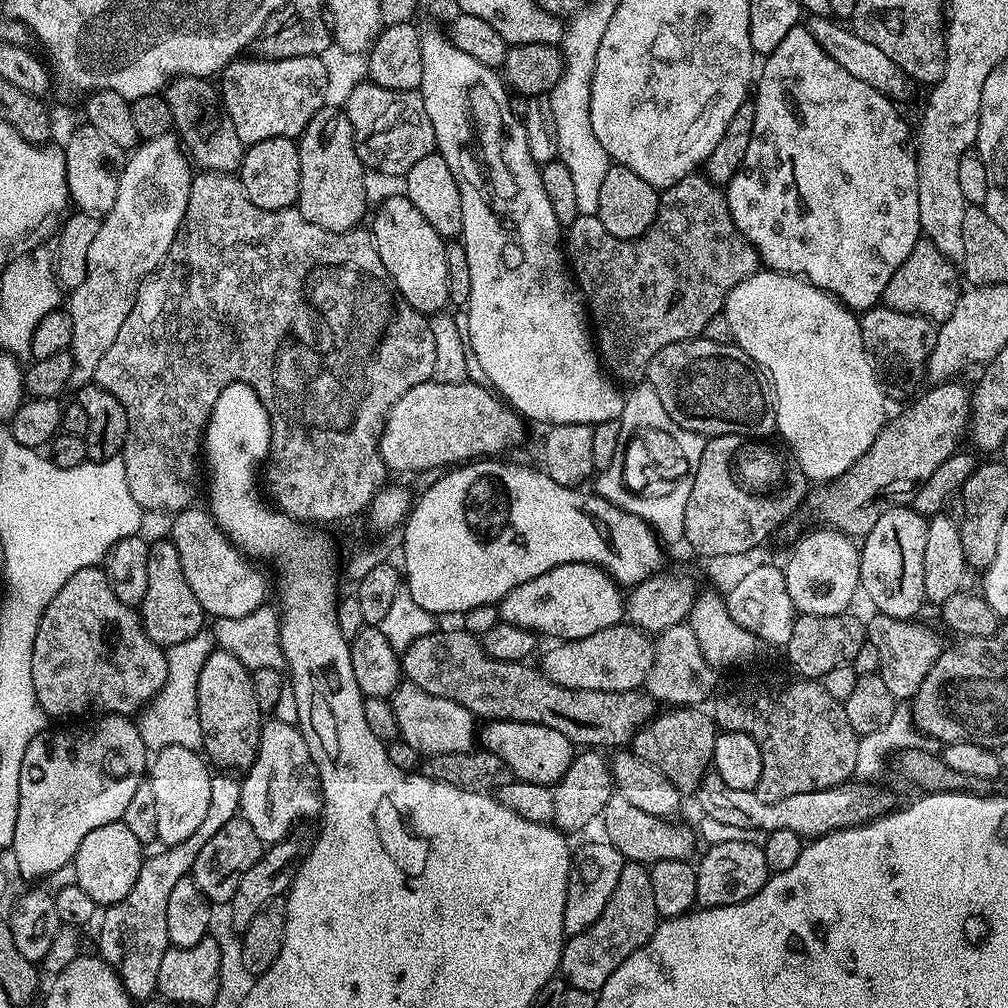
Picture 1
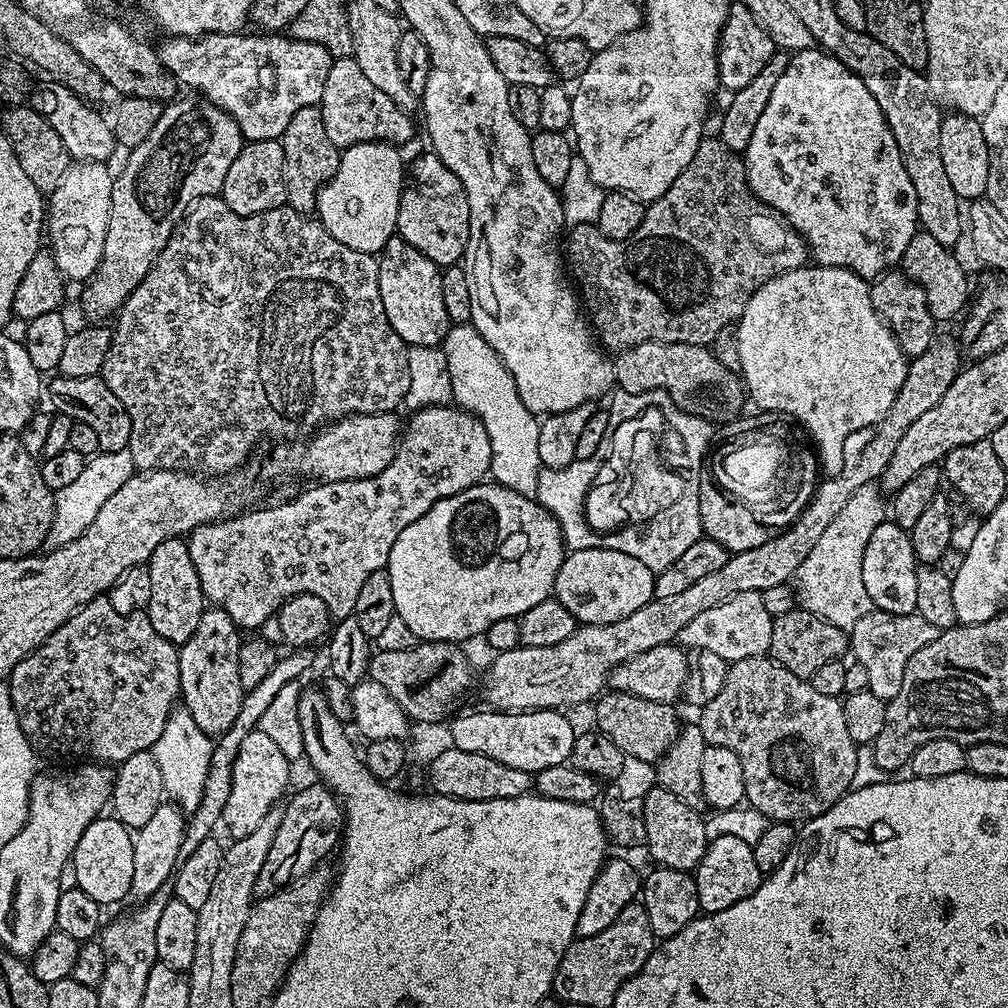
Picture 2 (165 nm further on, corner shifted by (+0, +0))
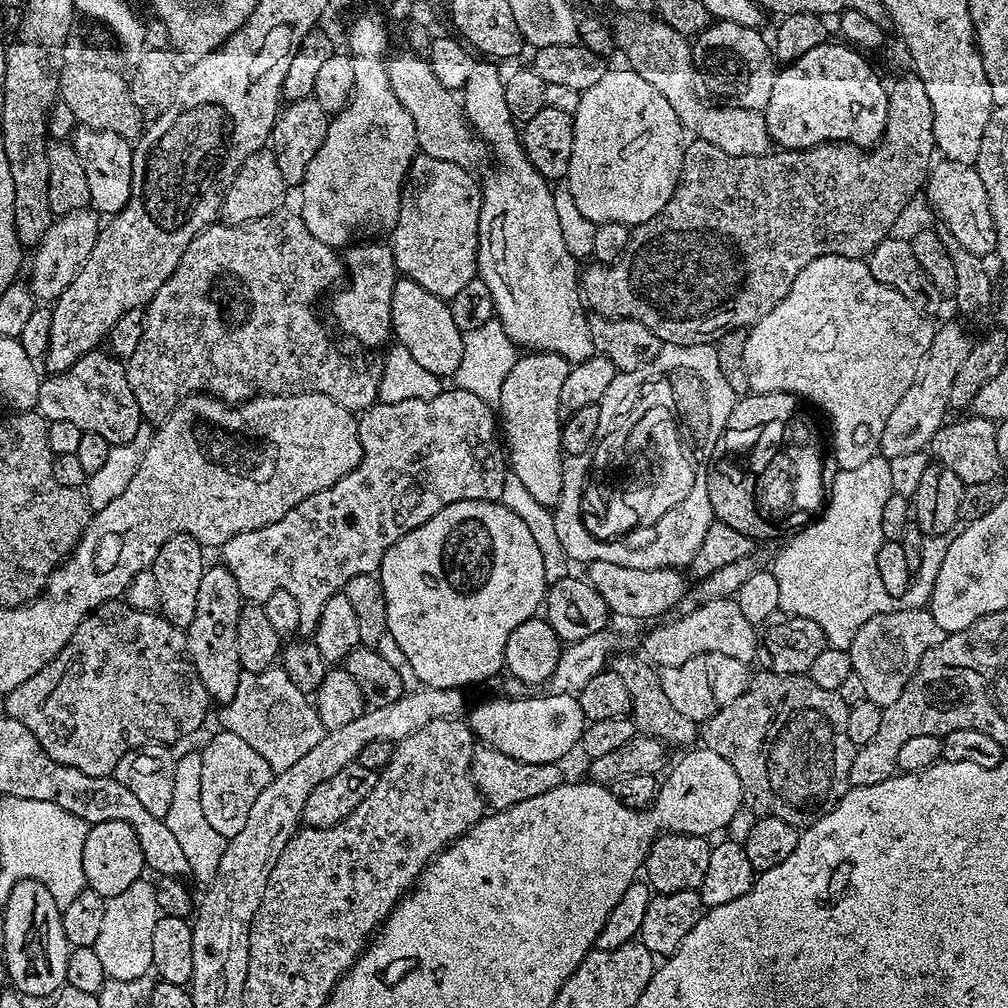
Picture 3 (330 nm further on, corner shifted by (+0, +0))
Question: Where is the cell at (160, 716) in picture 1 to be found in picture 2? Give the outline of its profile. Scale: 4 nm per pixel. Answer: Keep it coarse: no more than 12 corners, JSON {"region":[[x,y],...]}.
{"region":[[187,708],[172,711],[150,750],[167,797],[195,812],[213,737]]}

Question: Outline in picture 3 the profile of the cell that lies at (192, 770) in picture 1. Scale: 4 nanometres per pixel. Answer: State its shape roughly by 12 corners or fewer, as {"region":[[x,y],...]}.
{"region":[[155,885],[105,901],[93,948],[105,975],[138,982],[153,962]]}

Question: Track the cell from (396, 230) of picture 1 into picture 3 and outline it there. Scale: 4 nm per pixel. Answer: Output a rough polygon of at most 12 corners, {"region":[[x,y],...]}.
{"region":[[397,279],[392,336],[430,374],[455,377],[464,333],[448,301]]}

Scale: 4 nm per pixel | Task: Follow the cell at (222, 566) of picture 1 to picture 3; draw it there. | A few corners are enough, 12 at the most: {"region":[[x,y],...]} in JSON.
{"region":[[375,403],[362,458],[219,559],[300,624],[459,500],[499,501],[493,409]]}

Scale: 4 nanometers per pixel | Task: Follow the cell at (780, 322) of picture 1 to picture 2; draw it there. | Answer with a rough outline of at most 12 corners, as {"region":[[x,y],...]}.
{"region":[[805,266],[736,324],[760,412],[825,477],[890,410],[909,357],[869,281]]}

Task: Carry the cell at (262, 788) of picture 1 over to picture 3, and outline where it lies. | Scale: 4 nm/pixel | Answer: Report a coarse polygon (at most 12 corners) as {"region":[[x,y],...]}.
{"region":[[223,730],[199,749],[202,814],[230,838],[274,771]]}

